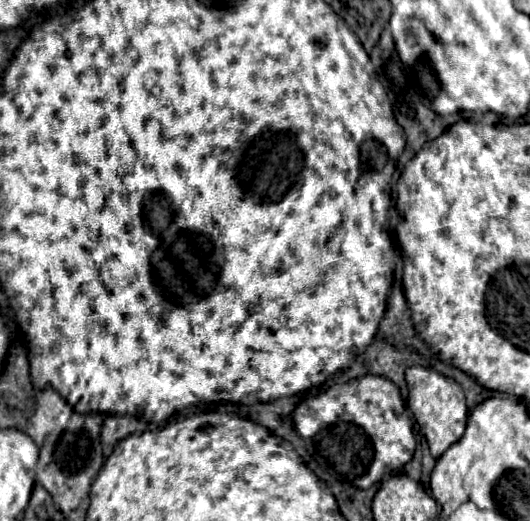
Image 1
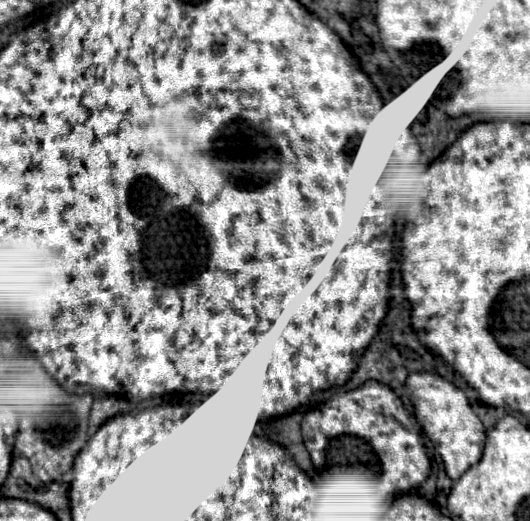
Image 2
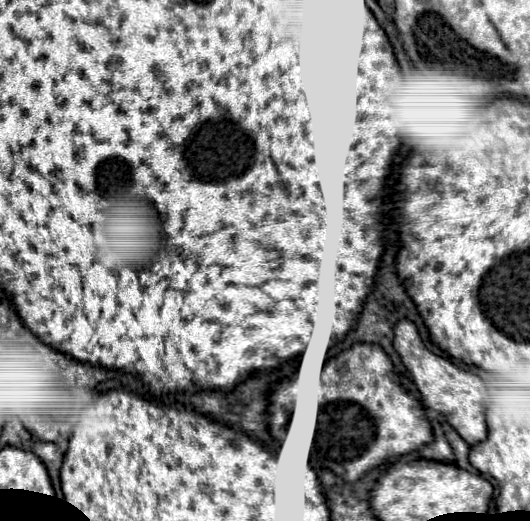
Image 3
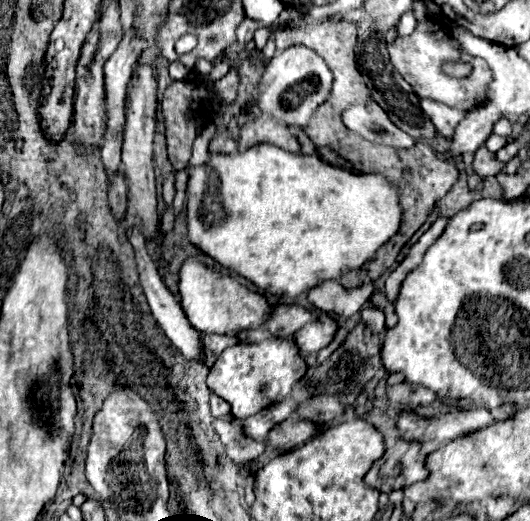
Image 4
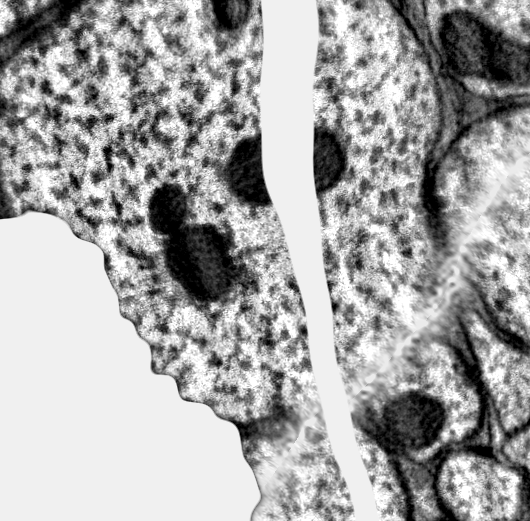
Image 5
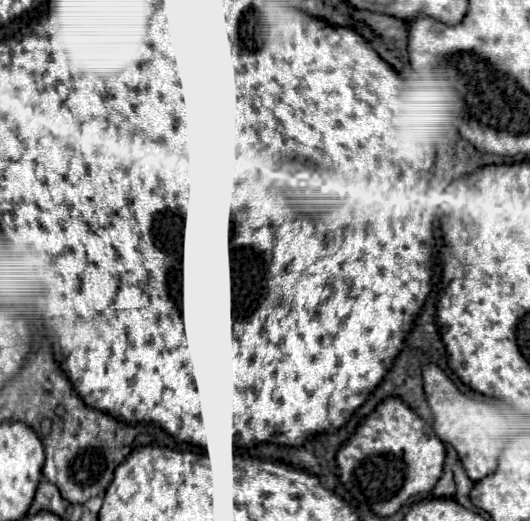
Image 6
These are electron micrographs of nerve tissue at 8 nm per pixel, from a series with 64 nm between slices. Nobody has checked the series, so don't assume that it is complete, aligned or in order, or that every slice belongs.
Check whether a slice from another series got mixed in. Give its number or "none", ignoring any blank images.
4

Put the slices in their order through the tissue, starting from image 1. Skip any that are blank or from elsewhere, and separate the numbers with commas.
1, 2, 3, 5, 6

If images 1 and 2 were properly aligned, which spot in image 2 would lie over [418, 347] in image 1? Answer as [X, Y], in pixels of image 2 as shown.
[419, 352]

